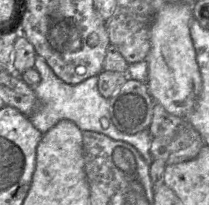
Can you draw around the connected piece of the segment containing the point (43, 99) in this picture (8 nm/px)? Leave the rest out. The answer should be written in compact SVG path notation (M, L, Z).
M37 54L34 68L39 72L41 79L39 84L34 87L38 100L37 108L28 119L37 130L45 134L60 120L67 119L74 122L82 131L98 132L114 140L131 144L141 154L145 162L149 166L151 165L154 159L150 153L151 136L149 127L136 134L125 134L116 128L111 119L109 100L104 98L98 90L98 75L92 76L79 84L69 85L59 79L46 61Z

